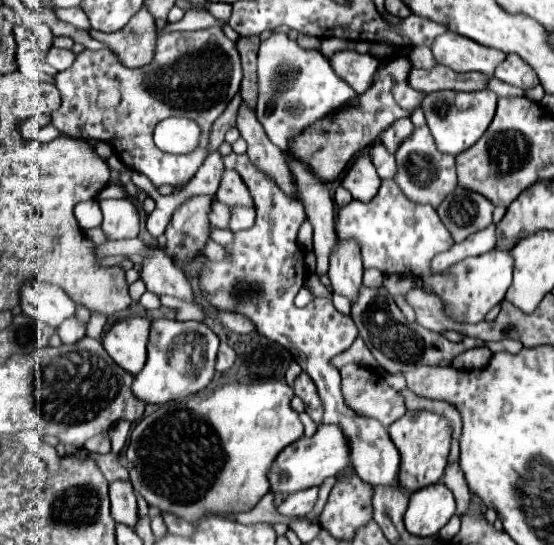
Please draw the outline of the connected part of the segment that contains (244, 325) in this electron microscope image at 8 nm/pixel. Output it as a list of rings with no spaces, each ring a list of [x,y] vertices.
[[[223,312],[223,314],[221,314],[221,322],[223,322],[229,330],[235,330],[235,332],[239,332],[239,334],[249,334],[249,332],[255,330],[255,324],[253,324],[247,316],[243,316],[243,314],[239,314],[239,312]]]

